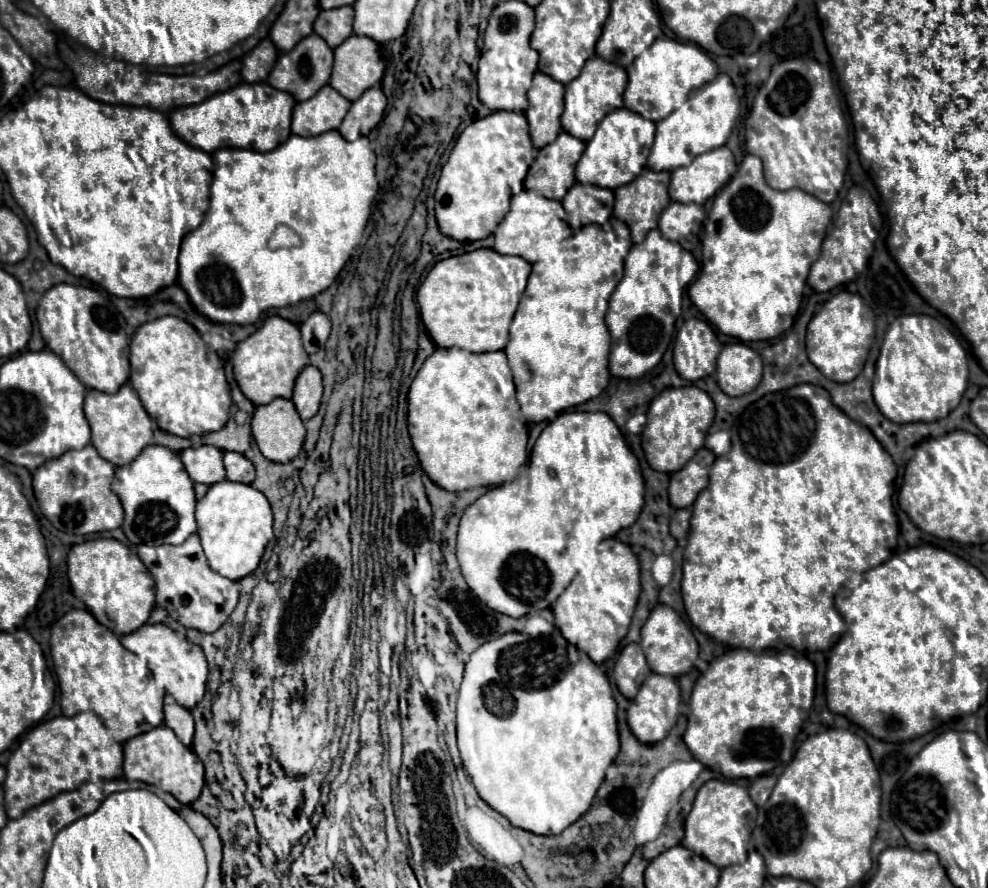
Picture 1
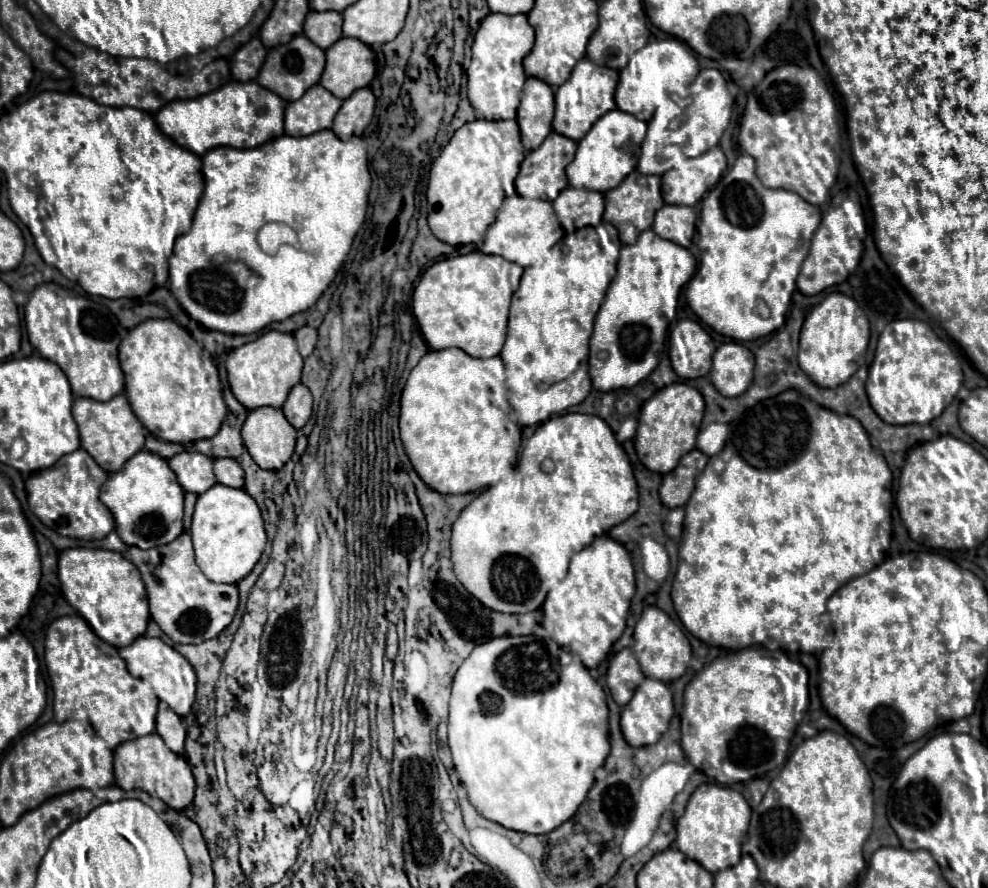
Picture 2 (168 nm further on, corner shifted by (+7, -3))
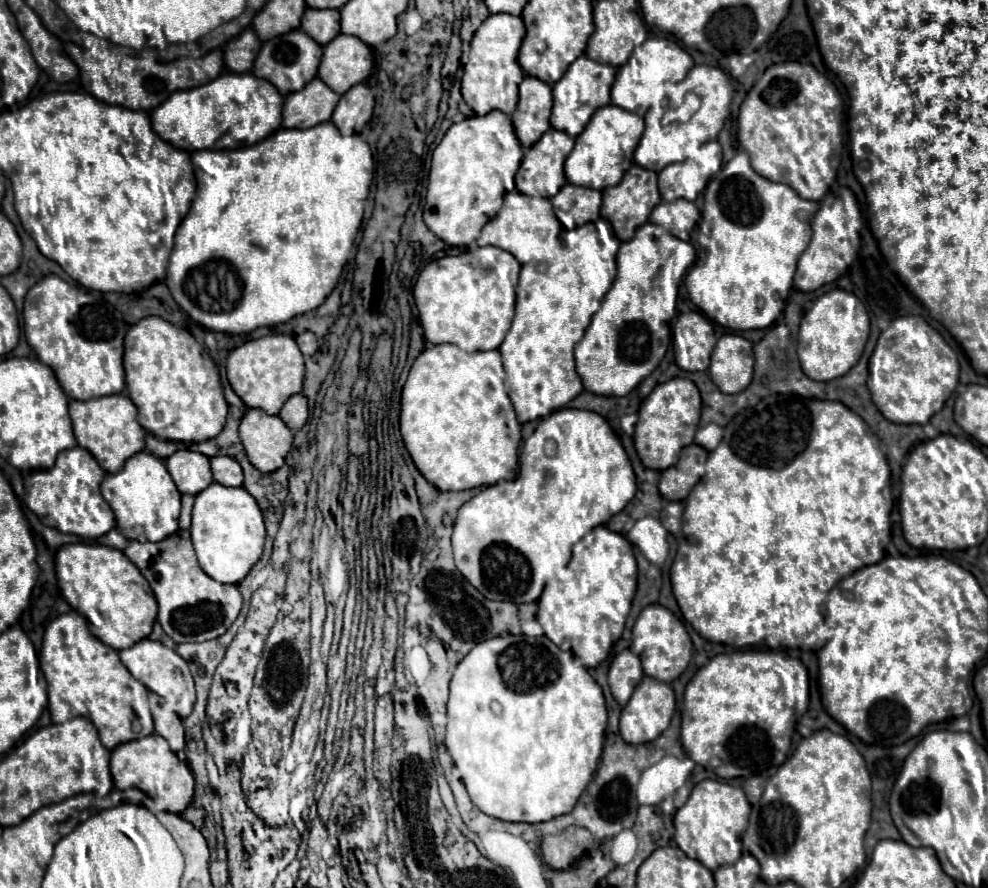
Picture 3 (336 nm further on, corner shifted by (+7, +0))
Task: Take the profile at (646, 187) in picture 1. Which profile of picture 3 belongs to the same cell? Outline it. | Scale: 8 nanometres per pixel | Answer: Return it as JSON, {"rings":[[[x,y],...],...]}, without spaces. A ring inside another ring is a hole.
{"rings":[[[633,164],[625,172],[623,180],[617,186],[603,190],[601,216],[611,222],[619,240],[631,240],[635,236],[637,228],[643,226],[645,222],[649,222],[649,214],[659,202],[661,202],[661,196],[659,196],[659,190],[657,190],[657,174]]]}

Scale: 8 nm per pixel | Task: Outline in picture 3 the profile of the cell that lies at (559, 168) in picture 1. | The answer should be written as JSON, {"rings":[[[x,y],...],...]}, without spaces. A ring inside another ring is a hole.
{"rings":[[[547,130],[537,144],[533,144],[527,154],[521,160],[521,168],[515,174],[515,186],[519,192],[527,196],[543,196],[543,198],[553,198],[561,186],[565,184],[565,174],[563,174],[563,164],[567,154],[573,150],[575,140],[559,130]]]}

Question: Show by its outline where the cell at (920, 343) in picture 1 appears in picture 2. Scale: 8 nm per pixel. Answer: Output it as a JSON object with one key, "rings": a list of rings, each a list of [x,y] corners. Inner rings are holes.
{"rings":[[[901,319],[901,321],[891,321],[885,331],[879,335],[875,359],[869,367],[869,377],[867,377],[867,397],[875,413],[889,425],[907,425],[907,423],[919,423],[927,425],[935,417],[943,413],[943,409],[953,401],[955,393],[959,391],[963,383],[963,373],[961,365],[951,351],[951,347],[941,341],[933,329],[919,321],[919,319]]]}

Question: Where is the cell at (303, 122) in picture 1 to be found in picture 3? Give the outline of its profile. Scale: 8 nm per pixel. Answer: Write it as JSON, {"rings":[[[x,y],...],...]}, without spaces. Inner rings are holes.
{"rings":[[[313,78],[297,94],[289,94],[283,106],[283,128],[313,128],[331,120],[339,96],[319,78]]]}

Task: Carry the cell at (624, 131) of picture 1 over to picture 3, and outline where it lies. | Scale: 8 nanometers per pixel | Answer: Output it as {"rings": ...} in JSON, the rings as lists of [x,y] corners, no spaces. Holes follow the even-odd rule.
{"rings":[[[613,104],[597,110],[589,126],[575,138],[575,148],[571,150],[571,156],[567,156],[565,160],[567,182],[575,186],[589,186],[595,190],[617,186],[625,170],[633,164],[633,150],[637,148],[643,130],[645,130],[643,118],[633,112],[621,110],[619,106]]]}

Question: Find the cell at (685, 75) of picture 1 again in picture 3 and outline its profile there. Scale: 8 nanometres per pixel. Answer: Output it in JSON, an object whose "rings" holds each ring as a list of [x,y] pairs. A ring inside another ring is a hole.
{"rings":[[[649,38],[641,46],[637,46],[629,62],[619,68],[615,84],[611,88],[611,104],[643,116],[654,105],[656,98],[656,103],[658,100],[661,101],[665,116],[667,108],[677,108],[685,102],[687,94],[695,94],[691,92],[691,84],[687,80],[687,74],[693,66],[693,58],[675,40]]]}

